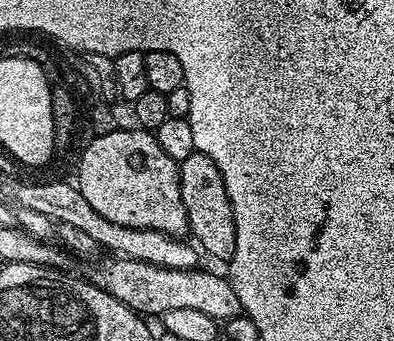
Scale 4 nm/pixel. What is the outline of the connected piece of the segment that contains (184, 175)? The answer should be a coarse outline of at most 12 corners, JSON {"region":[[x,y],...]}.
{"region":[[198,152],[179,163],[190,237],[230,263],[233,208],[217,164]]}

